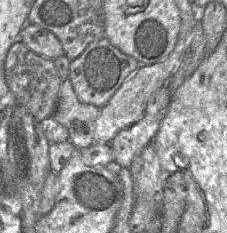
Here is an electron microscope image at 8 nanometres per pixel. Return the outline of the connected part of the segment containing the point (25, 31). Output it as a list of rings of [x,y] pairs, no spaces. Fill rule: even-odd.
[[[27,22],[20,32],[19,40],[37,55],[50,60],[64,56],[59,39],[49,30]]]

